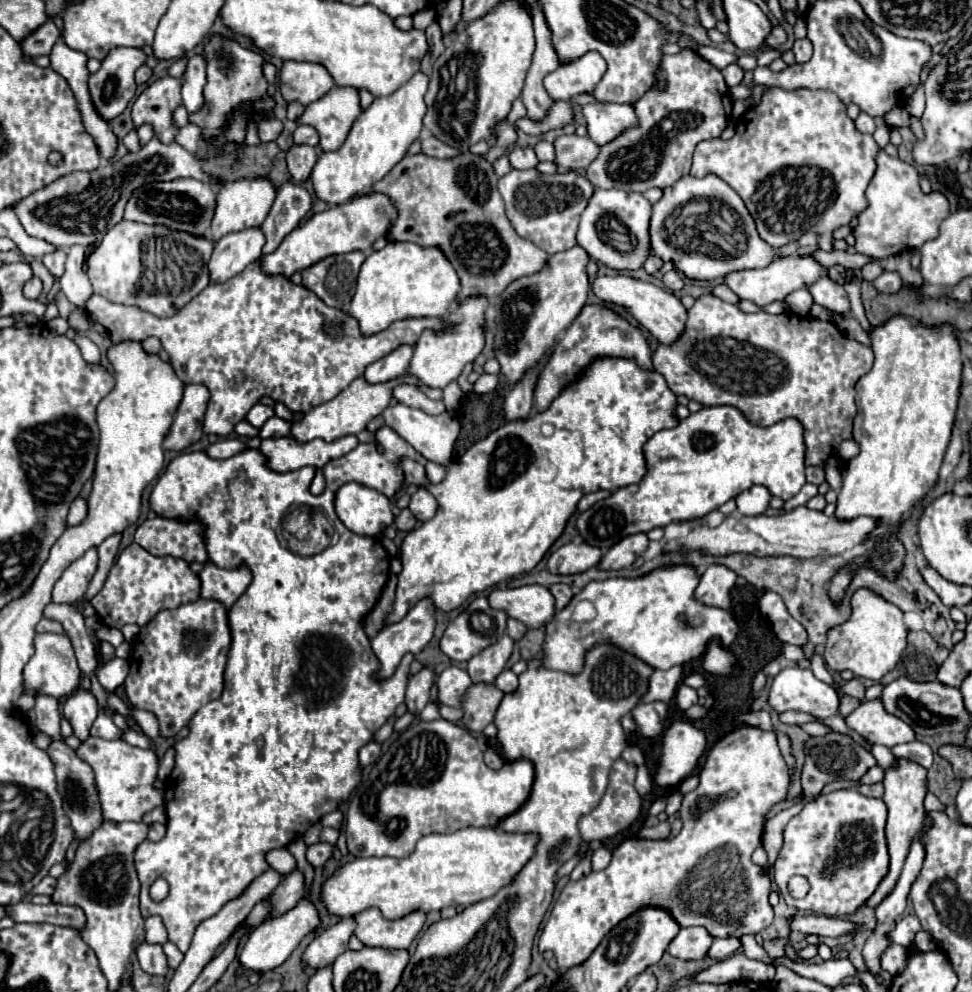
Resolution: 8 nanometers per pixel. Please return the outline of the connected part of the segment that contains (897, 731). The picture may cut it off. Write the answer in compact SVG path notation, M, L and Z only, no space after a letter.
M881 700L863 702L857 710L845 716L845 722L869 744L883 744L887 748L893 748L897 744L915 740L915 732L897 716L887 714Z

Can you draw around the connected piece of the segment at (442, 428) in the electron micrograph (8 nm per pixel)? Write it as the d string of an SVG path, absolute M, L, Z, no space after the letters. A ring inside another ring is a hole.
M393 404L389 408L385 408L383 412L383 420L385 424L395 430L403 440L407 440L417 452L421 452L427 460L431 462L437 462L437 464L449 464L451 460L451 452L453 452L453 444L459 436L459 422L453 414L449 412L443 412L439 416L429 416L421 410L415 410L415 408L409 408L405 404Z

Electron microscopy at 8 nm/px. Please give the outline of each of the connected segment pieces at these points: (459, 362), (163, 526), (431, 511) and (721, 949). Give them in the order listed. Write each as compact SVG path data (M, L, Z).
M471 296L465 298L457 304L457 310L447 314L449 318L449 328L443 336L437 336L431 330L425 330L415 346L411 364L407 374L415 376L423 386L427 388L445 388L449 382L457 380L463 366L467 362L473 362L485 344L485 334L483 334L483 320L485 320L485 308L487 308L487 298L485 296Z
M169 518L145 520L137 526L135 544L153 556L177 556L185 562L207 562L205 526L201 522L181 522Z
M419 488L413 496L411 496L411 502L409 502L409 510L415 514L415 518L419 522L425 522L425 520L431 520L437 512L437 500L435 496L427 490L427 488Z
M717 938L717 940L713 940L707 956L709 956L709 958L717 958L717 960L725 960L725 958L729 958L739 946L741 946L741 942L739 942L737 938Z

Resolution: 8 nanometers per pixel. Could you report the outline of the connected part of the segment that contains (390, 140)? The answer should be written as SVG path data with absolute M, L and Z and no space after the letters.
M423 72L413 74L401 88L393 94L375 98L373 104L361 112L353 122L345 144L335 152L325 152L317 158L311 172L313 188L323 202L343 204L355 194L367 192L375 182L379 182L407 152L407 148L419 138L425 116L423 96L427 92L429 76Z

